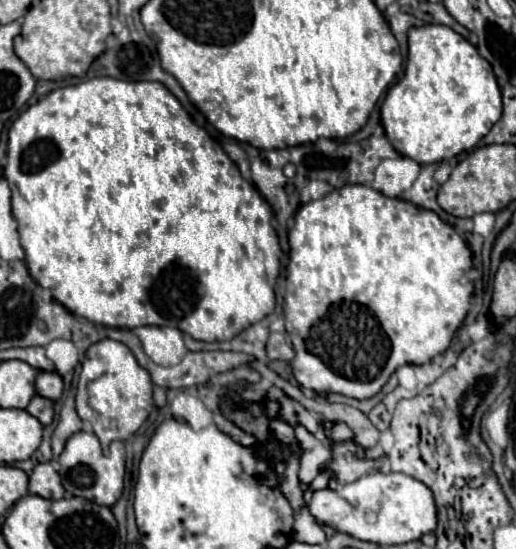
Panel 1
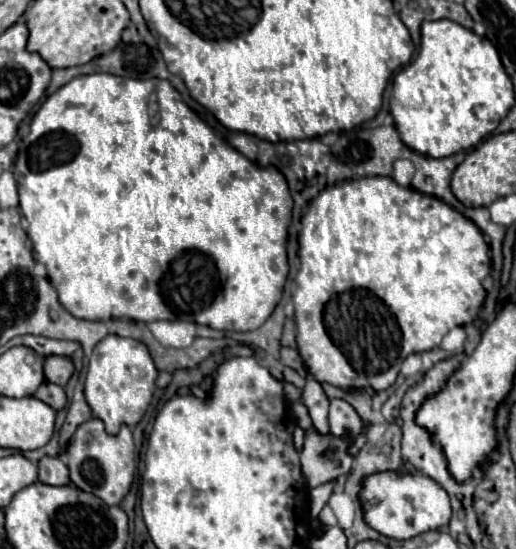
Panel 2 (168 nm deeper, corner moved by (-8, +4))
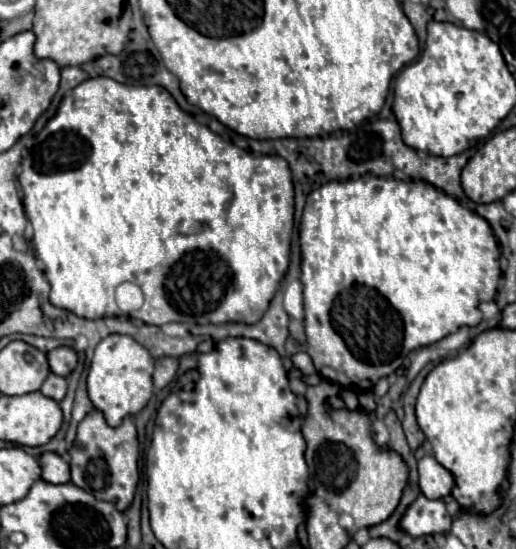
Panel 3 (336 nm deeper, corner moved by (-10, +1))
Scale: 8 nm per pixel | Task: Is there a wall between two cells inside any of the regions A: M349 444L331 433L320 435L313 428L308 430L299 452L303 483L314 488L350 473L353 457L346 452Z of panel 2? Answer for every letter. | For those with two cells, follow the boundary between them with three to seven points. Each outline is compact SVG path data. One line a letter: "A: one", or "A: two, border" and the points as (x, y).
A: one

